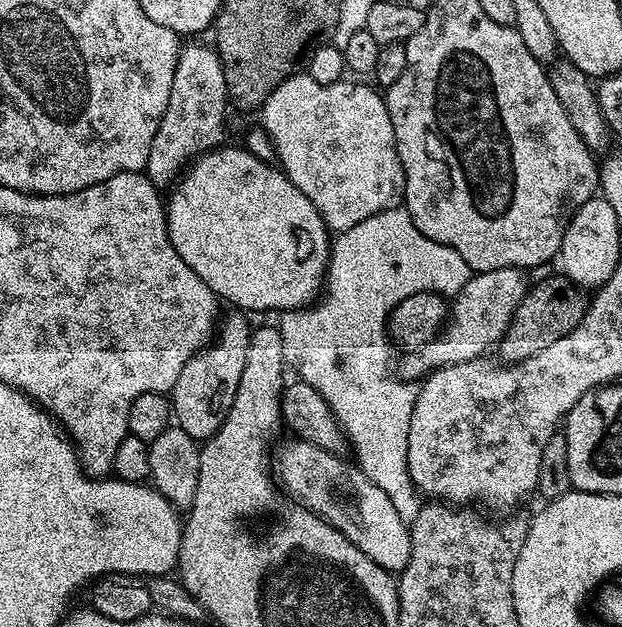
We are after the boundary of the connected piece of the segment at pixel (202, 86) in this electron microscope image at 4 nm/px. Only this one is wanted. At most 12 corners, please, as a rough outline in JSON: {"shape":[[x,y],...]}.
{"shape":[[184,45],[145,171],[170,187],[224,145],[219,55]]}

